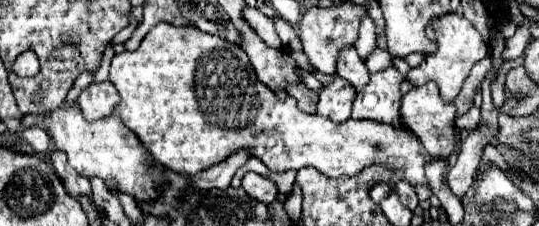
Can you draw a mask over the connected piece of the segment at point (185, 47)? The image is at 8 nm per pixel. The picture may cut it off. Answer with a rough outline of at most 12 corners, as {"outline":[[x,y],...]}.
{"outline":[[155,25],[113,57],[113,115],[195,175],[269,171],[427,185],[411,131],[301,113],[239,45]]}

